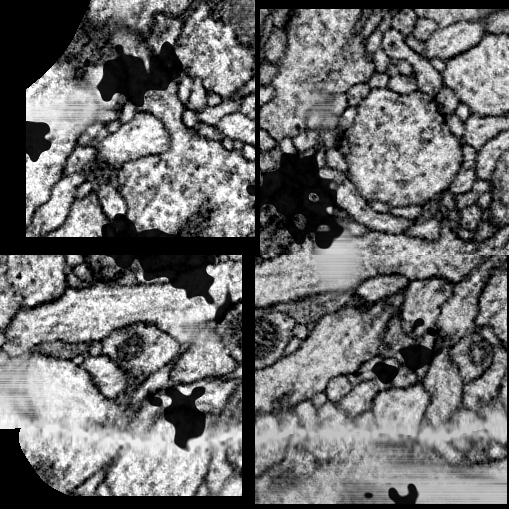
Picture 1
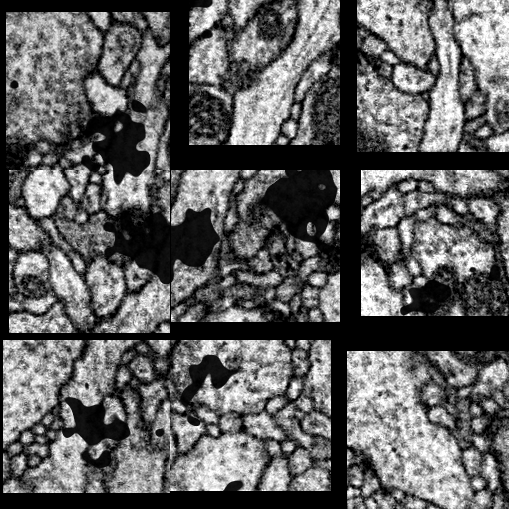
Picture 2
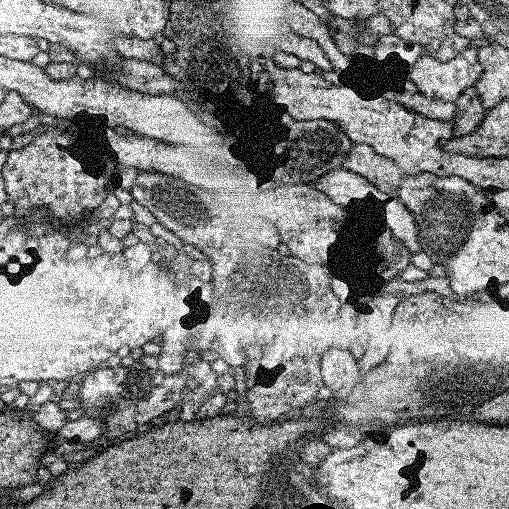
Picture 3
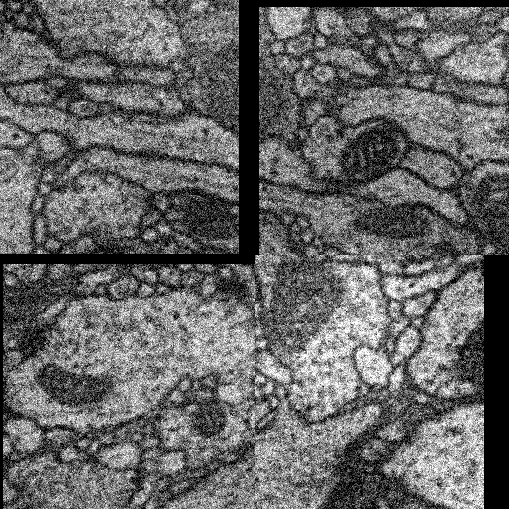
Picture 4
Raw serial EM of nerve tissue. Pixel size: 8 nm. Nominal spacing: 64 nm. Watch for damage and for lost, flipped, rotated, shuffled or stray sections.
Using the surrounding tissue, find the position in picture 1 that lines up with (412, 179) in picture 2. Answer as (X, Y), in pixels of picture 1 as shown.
(190, 131)

